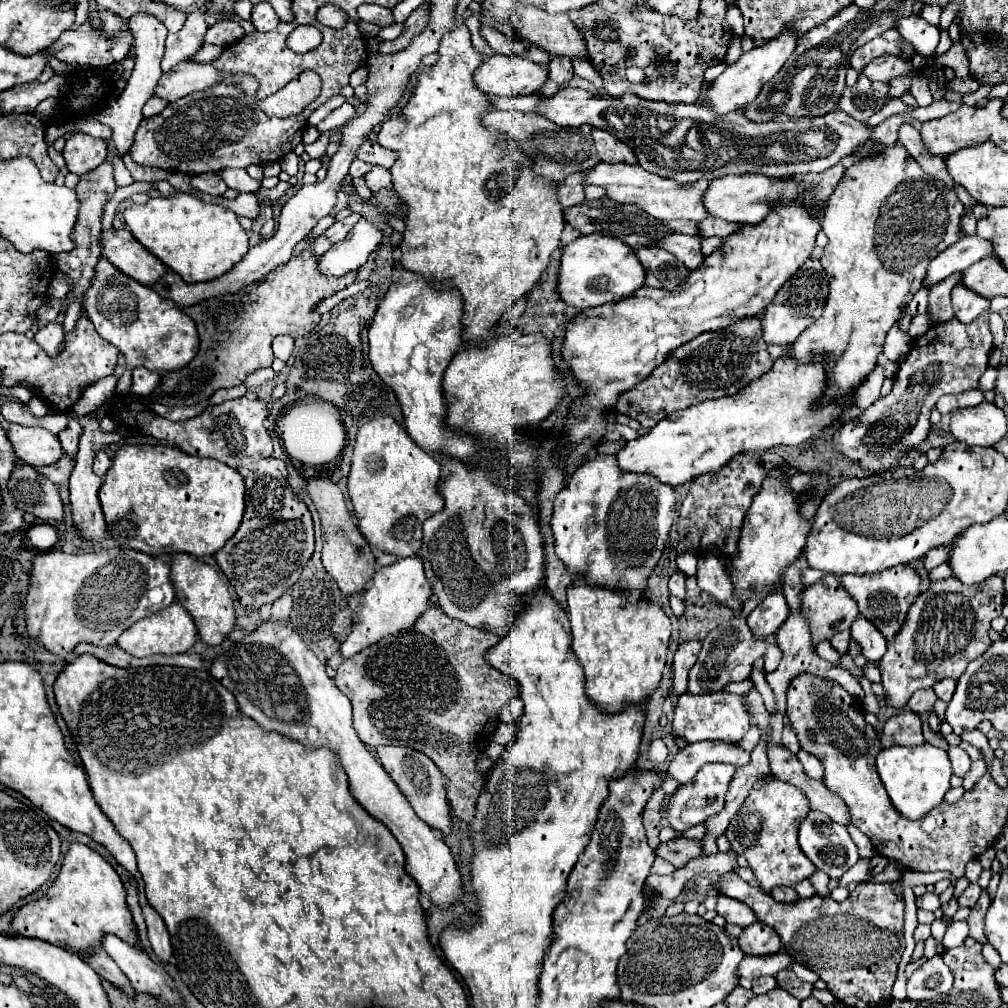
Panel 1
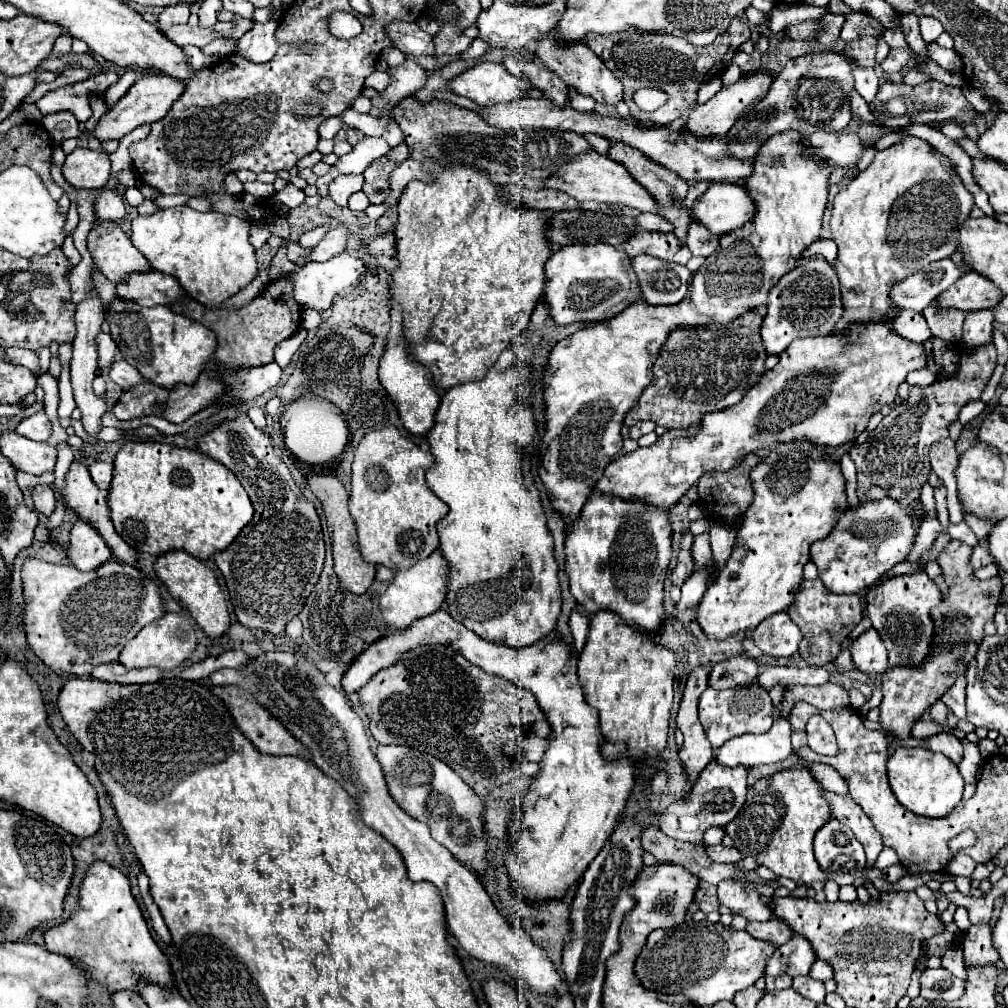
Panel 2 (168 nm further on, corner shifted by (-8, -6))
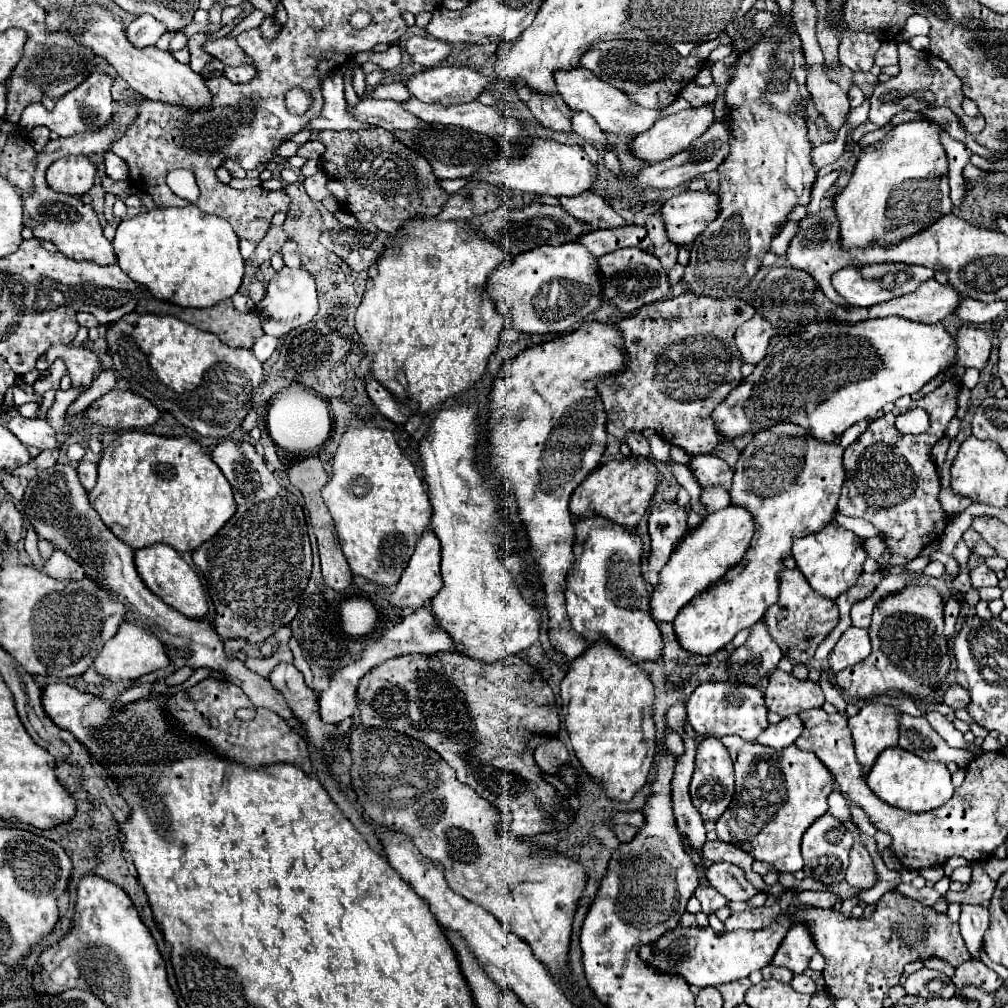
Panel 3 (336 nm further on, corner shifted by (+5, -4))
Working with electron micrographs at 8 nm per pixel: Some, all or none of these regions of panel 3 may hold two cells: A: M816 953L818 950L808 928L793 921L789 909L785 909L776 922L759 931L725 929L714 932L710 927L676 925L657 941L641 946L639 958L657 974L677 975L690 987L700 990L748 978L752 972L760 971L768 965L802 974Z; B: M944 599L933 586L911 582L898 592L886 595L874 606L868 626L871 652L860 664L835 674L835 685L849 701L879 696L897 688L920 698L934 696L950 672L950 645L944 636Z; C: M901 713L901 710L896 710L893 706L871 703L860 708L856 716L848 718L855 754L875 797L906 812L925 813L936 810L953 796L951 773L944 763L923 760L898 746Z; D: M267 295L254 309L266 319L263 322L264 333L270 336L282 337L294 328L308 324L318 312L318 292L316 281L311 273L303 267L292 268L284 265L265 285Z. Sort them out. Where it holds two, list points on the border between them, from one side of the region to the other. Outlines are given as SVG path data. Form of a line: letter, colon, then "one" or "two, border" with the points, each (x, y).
A: two, border (793, 921), (771, 957), (770, 964)
B: one
C: two, border (897, 746), (887, 747), (874, 760), (866, 774)
D: one

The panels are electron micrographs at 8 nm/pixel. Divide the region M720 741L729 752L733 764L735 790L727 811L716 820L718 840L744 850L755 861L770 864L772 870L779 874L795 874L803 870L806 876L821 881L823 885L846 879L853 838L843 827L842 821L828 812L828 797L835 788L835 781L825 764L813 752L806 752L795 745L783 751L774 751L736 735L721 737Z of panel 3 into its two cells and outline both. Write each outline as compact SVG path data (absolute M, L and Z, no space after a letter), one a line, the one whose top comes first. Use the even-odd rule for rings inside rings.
M736 735L721 737L720 741L729 752L733 764L735 790L727 811L716 820L715 831L718 840L744 850L753 856L755 861L770 864L772 870L779 874L782 872L795 874L803 870L802 836L817 818L828 811L828 797L835 788L831 772L827 771L825 764L813 752L806 752L795 745L783 751L774 751L752 741L745 741Z
M827 811L811 824L802 836L803 872L809 878L821 881L823 885L838 883L846 879L846 870L848 864L850 864L849 853L852 845L852 834L847 831L847 828L843 827L842 821L837 820Z

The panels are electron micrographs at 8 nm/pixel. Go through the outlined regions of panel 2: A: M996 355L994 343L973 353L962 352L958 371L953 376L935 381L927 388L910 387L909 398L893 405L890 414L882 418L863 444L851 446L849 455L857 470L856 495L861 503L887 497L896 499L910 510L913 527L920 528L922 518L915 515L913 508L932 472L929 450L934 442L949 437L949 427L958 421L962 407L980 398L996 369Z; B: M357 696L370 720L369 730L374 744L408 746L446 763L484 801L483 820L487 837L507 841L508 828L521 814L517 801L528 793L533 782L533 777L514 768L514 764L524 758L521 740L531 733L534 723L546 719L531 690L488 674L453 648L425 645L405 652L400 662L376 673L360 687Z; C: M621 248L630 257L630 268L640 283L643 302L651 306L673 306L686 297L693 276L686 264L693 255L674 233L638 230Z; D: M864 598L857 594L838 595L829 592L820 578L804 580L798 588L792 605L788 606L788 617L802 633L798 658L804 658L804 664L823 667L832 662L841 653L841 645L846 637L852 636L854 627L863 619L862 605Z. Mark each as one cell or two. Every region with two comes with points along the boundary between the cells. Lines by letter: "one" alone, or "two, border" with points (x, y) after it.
A: one
B: one
C: two, border (630, 259), (634, 255), (646, 253), (666, 261), (685, 265)
D: one

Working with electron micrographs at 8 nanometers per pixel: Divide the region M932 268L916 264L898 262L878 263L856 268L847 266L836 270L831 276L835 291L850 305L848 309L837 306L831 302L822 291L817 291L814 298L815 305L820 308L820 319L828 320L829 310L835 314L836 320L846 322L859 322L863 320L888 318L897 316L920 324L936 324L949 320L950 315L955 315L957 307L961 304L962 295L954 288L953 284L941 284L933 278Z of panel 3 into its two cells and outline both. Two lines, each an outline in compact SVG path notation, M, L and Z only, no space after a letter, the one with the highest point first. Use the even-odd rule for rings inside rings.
M898 262L878 263L856 268L847 266L836 270L831 276L835 291L844 298L850 307L870 308L875 304L882 304L890 300L896 300L901 296L911 295L917 288L933 278L932 268L916 264L905 264Z
M931 278L931 280L923 282L915 292L911 292L911 295L901 296L901 298L890 300L886 303L875 304L875 306L871 306L870 308L849 307L845 309L831 302L831 300L824 296L822 291L816 292L814 301L815 305L818 305L818 308L820 308L821 320L828 320L830 314L827 315L827 312L833 310L833 312L835 312L835 314L832 314L834 319L846 322L859 322L869 319L897 316L906 320L912 320L912 322L915 323L936 324L947 319L949 320L950 315L955 315L957 307L961 304L961 299L962 295L960 295L960 292L957 292L953 284L949 282L941 284L941 282L938 282L935 278Z

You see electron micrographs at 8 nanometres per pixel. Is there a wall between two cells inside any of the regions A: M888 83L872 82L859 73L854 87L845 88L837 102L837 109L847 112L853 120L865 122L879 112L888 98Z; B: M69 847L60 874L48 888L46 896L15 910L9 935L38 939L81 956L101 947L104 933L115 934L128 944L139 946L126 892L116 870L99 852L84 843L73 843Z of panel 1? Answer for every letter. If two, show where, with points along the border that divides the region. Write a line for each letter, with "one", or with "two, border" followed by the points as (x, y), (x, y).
A: one
B: one

